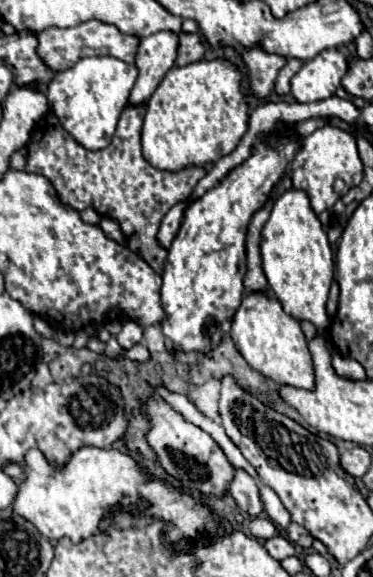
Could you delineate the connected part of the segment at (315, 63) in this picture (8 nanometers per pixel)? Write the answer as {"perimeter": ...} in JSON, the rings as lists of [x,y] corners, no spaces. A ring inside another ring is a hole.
{"perimeter":[[[328,49],[306,61],[292,77],[292,97],[298,103],[324,101],[336,93],[344,73],[348,71],[348,57],[338,49]]]}

